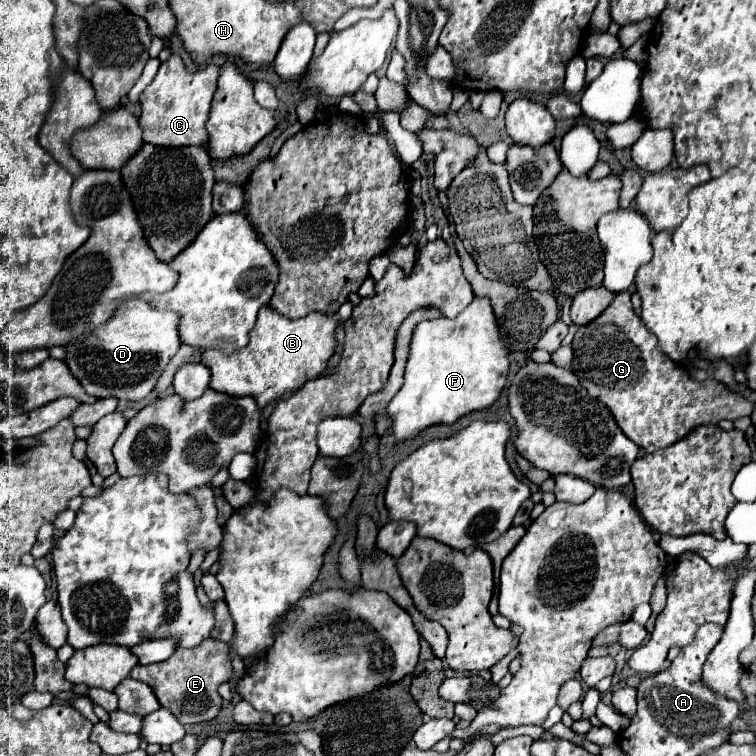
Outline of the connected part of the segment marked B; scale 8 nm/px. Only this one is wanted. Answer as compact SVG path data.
M268 306L260 308L258 322L248 334L248 346L230 354L220 348L206 348L202 352L202 364L212 372L210 388L228 396L252 396L256 404L264 408L286 392L292 392L322 374L336 346L336 324L336 314L326 316L322 312L312 312L304 318L290 320Z

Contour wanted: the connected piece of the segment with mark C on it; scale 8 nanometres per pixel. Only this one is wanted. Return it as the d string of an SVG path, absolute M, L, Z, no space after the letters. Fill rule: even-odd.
M172 54L166 62L160 64L160 70L154 82L142 92L140 106L142 116L140 124L144 128L144 140L154 146L208 146L208 112L210 102L216 92L216 82L220 76L220 68L216 64L208 64L196 72L190 72L178 54Z

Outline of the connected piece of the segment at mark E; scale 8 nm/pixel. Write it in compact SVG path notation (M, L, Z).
M216 638L204 640L204 644L190 648L190 650L176 650L168 660L148 666L134 666L130 672L132 678L146 682L162 708L168 708L176 720L182 724L198 724L206 722L218 716L222 708L222 698L218 694L218 686L222 682L228 682L232 676L232 660L228 646Z

